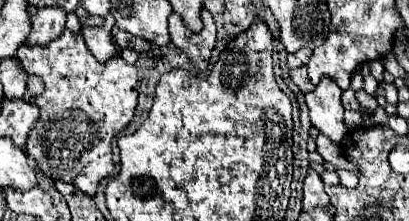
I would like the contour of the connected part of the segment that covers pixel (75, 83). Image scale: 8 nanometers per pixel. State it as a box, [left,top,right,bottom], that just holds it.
[16,30,138,196]

